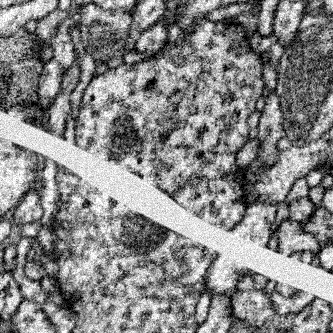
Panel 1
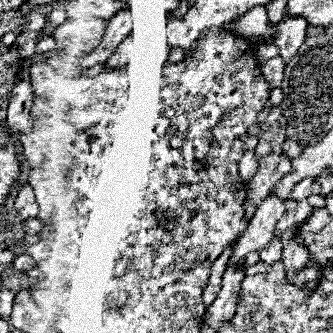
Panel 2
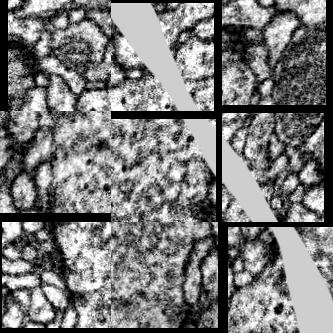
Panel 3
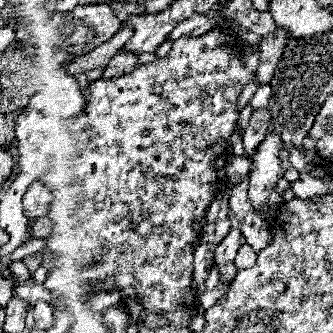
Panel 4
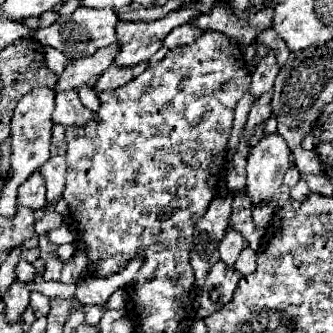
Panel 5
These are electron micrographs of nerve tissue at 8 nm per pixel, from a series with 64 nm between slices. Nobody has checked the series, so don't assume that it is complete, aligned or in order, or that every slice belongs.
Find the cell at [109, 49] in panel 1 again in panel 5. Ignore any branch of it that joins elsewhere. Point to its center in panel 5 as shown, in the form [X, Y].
[83, 35]

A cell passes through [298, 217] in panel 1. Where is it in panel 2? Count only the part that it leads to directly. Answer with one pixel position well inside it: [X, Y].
[296, 219]

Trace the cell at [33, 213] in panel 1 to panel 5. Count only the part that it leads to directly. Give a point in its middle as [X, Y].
[32, 194]

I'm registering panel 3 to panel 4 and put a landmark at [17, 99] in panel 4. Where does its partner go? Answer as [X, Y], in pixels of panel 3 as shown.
[12, 98]

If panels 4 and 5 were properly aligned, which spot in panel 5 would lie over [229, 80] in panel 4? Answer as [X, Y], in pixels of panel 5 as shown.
[230, 87]

